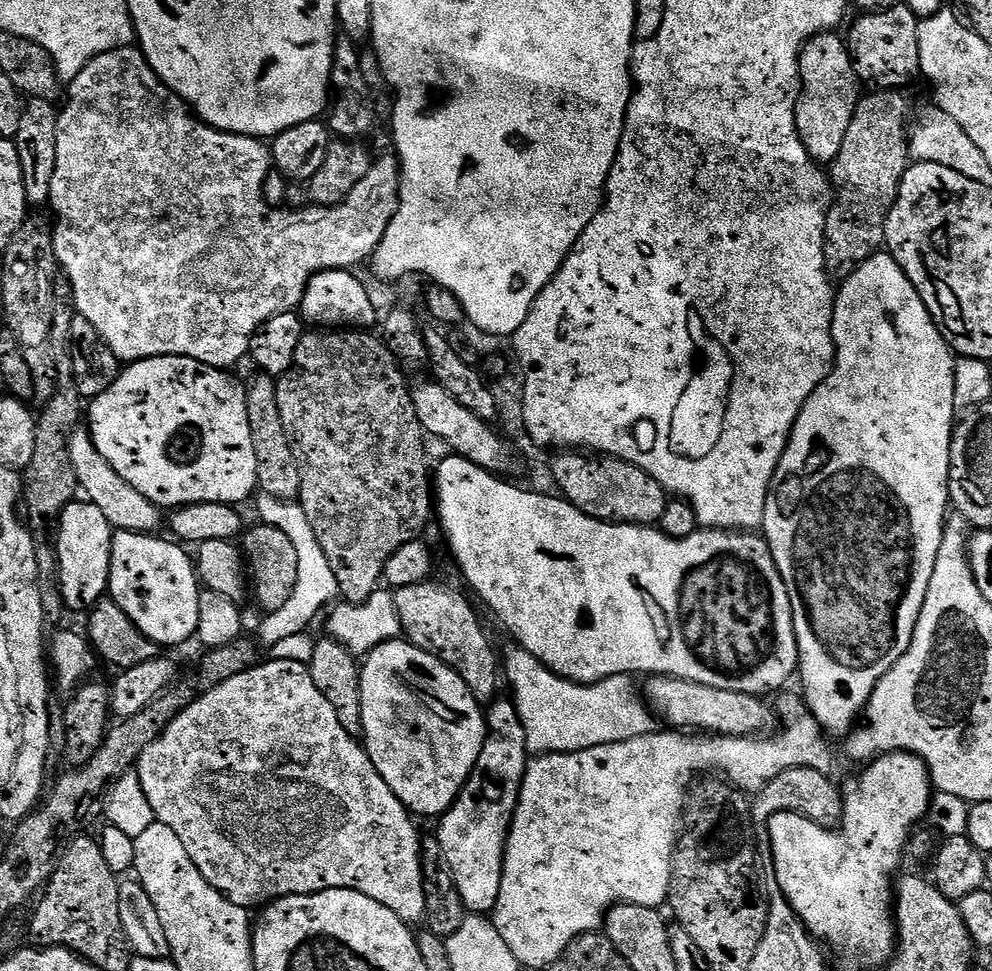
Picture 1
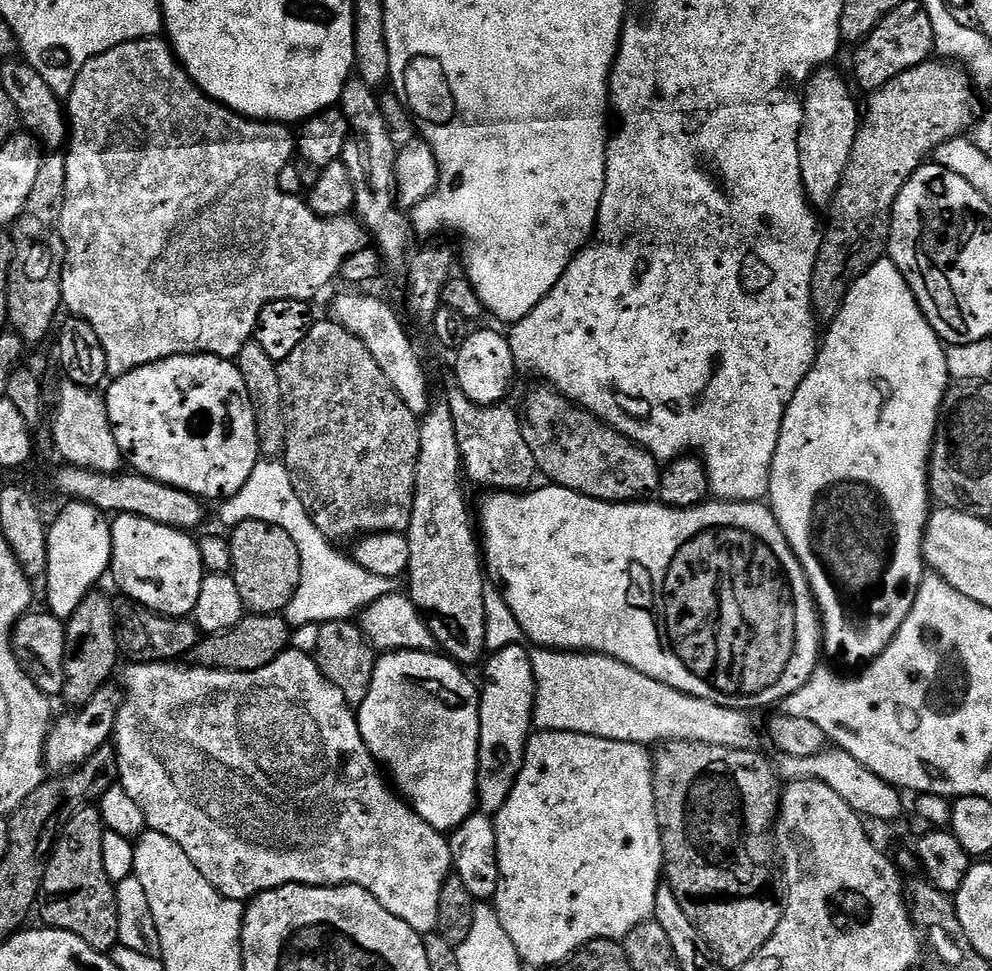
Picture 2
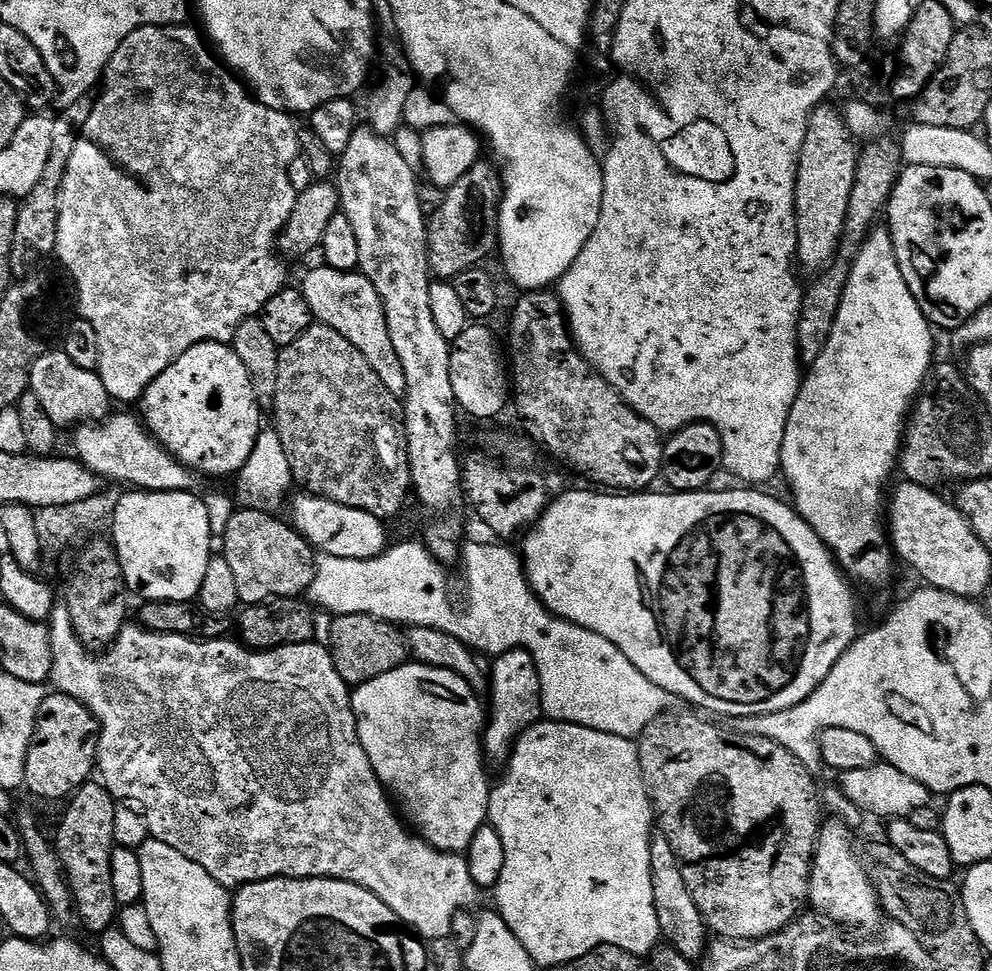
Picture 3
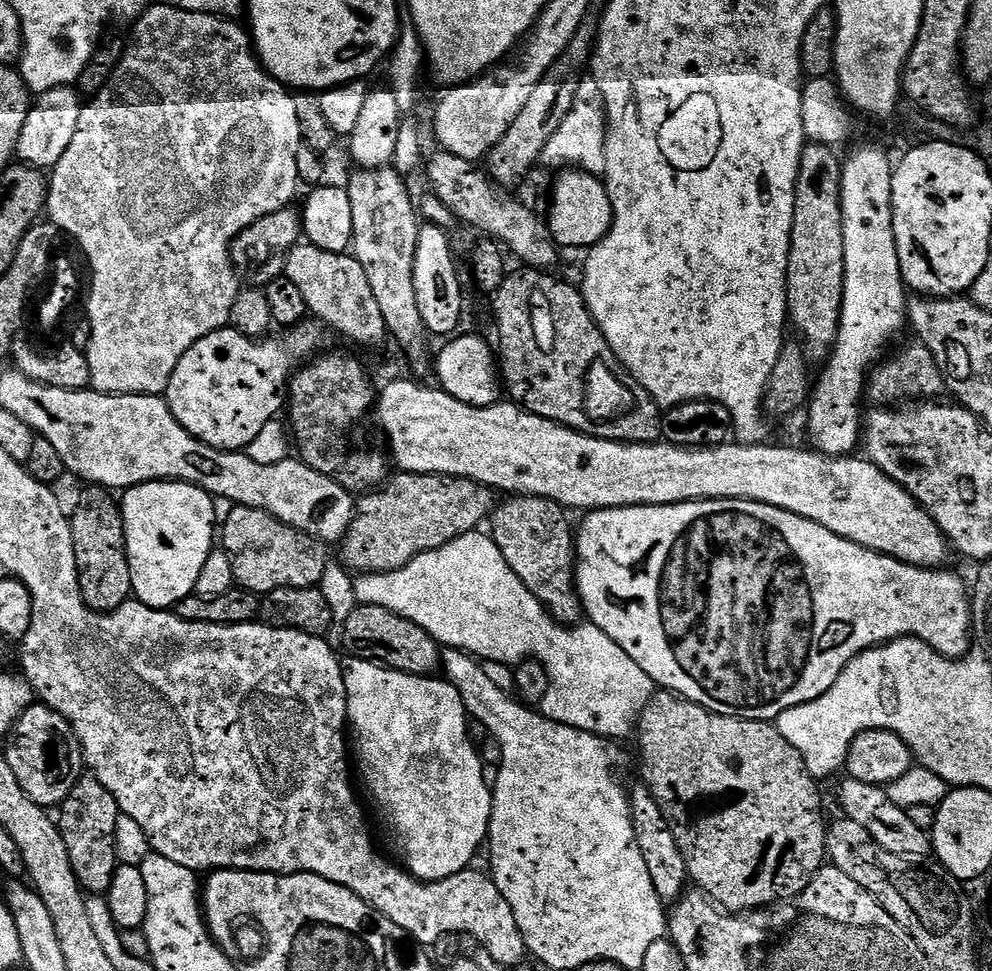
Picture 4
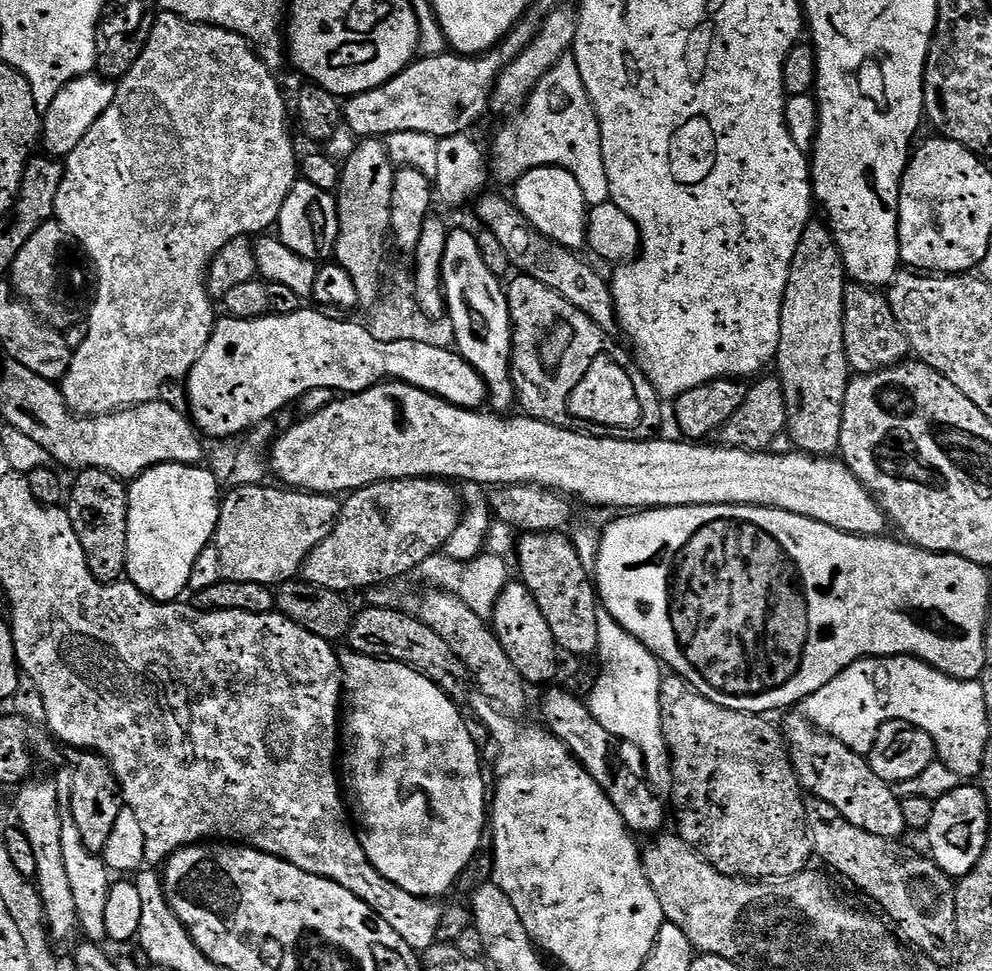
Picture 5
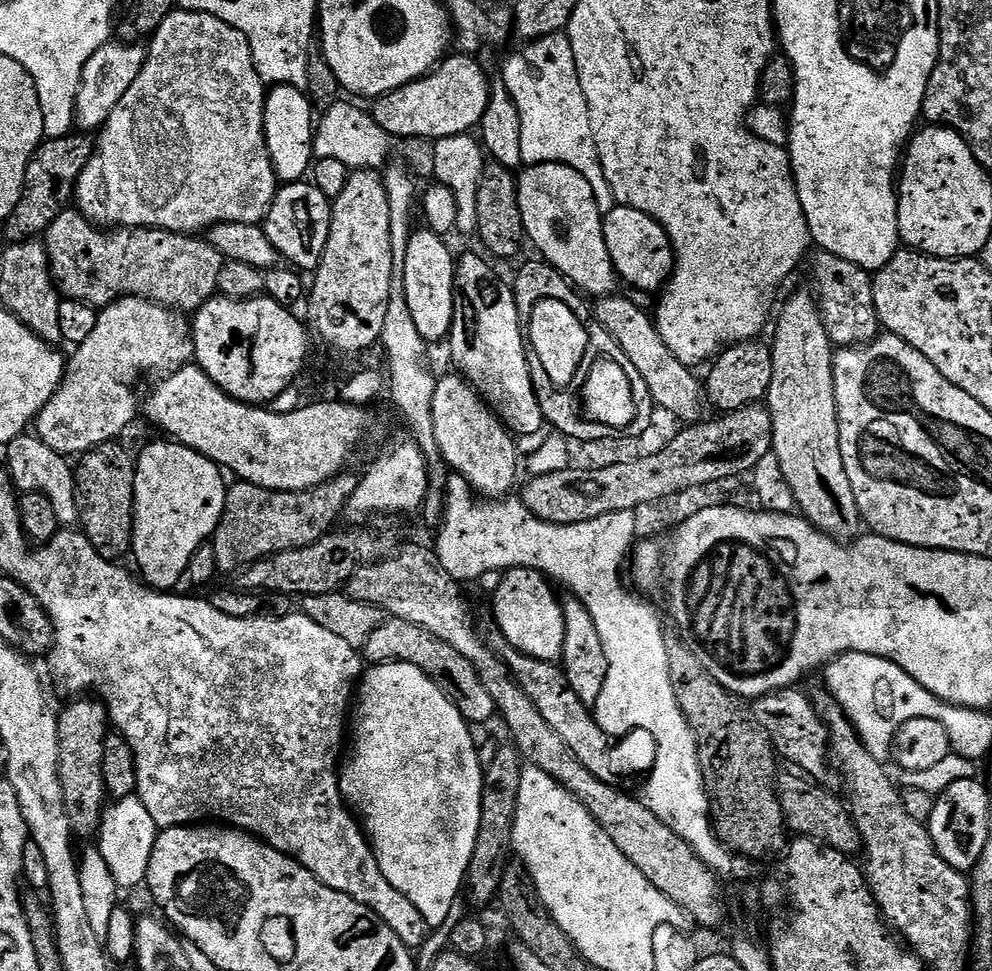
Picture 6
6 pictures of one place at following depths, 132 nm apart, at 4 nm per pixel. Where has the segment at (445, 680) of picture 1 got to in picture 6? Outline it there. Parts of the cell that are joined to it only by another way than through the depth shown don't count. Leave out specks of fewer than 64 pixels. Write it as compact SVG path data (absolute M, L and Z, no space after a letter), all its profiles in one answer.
M393 662L372 664L369 669L369 672L367 669L363 673L362 679L359 681L358 695L354 700L354 715L350 720L352 753L349 756L347 753L338 772L340 794L344 798L344 803L348 805L357 821L362 825L362 831L367 836L369 844L372 845L372 853L376 856L376 861L386 882L390 882L390 886L394 886L394 890L398 890L398 894L402 894L406 898L410 898L410 902L414 902L418 914L422 914L425 925L429 929L437 928L442 926L442 922L453 919L452 907L455 906L459 896L461 899L462 889L466 884L470 858L474 854L474 842L478 842L478 826L482 822L485 765L482 760L480 764L480 752L476 749L475 738L472 737L473 729L465 720L464 715L456 709L456 705L453 704L450 697L429 676L422 674L422 670L418 666Z

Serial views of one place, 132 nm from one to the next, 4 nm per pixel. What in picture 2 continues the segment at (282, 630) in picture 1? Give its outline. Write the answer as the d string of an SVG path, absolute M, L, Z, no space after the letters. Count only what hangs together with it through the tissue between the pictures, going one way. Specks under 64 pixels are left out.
M279 459L257 460L246 486L242 486L238 494L227 497L220 506L220 520L225 524L225 529L236 528L247 520L261 520L285 528L290 538L294 538L294 546L298 546L300 555L300 581L294 598L282 613L293 629L307 624L321 625L331 620L349 619L353 614L362 612L367 604L373 604L393 591L391 579L367 572L355 559L348 557L347 560L336 549L339 547L327 540L318 526L314 526L310 514L296 499L287 466Z

